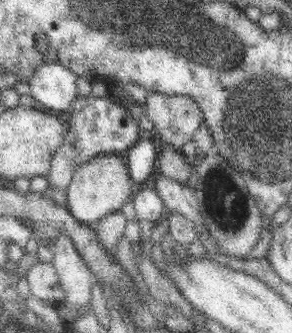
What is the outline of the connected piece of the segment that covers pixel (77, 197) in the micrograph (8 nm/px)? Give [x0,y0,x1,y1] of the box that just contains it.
[66,153,136,226]

